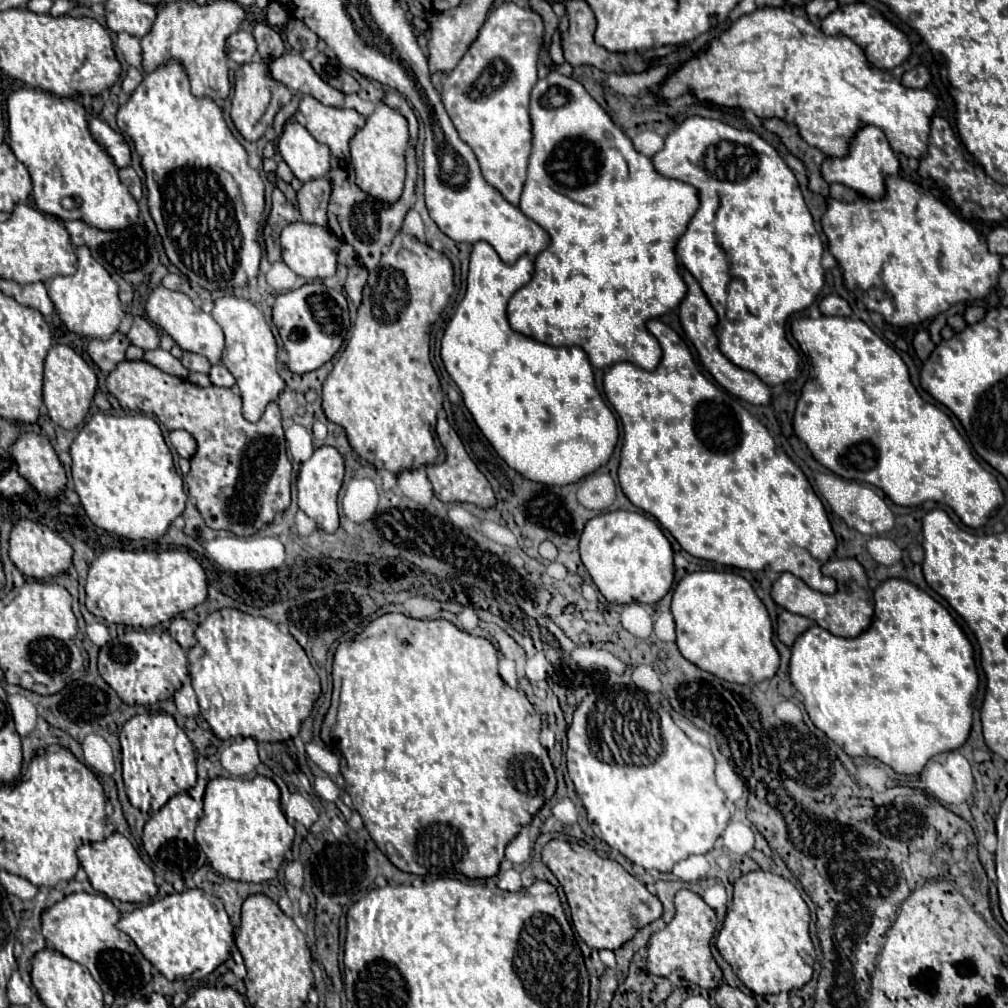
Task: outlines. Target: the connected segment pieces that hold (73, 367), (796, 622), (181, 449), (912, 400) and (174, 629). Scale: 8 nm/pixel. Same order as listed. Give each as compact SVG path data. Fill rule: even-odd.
M54 345L48 351L44 365L44 405L48 409L50 419L64 429L76 429L90 409L94 391L96 373L92 371L92 367L72 347Z
M782 611L782 613L778 615L778 639L780 639L784 645L792 647L794 641L796 641L796 637L798 637L800 633L804 633L806 629L810 629L812 625L814 625L814 621L808 619L808 617L794 615L794 613L790 613L790 611Z
M182 429L170 431L170 441L180 457L190 459L196 453L196 439L188 431L182 431Z
M826 315L820 319L804 317L792 323L792 335L800 349L812 359L812 377L802 389L798 413L794 415L794 433L826 469L844 479L856 479L880 487L896 505L910 507L924 501L948 505L968 527L982 527L988 521L990 511L1004 503L996 477L974 459L950 415L920 397L902 357L864 321Z
M175 617L167 629L169 635L186 651L196 645L194 631L194 627L184 617Z

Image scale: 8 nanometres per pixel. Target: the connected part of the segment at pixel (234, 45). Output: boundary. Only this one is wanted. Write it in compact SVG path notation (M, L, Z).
M238 31L228 39L228 57L236 63L250 63L256 53L256 41L252 33Z

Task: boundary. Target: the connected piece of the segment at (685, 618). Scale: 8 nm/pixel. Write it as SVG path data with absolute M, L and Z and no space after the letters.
M716 571L686 575L674 589L672 615L680 653L700 669L740 685L756 685L778 671L780 655L772 643L770 615L744 577Z

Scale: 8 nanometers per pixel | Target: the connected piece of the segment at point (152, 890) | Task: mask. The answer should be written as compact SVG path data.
M112 833L100 843L84 843L78 849L78 859L80 859L80 865L84 867L92 887L110 899L128 901L128 903L148 903L158 893L152 869L140 859L136 849L132 847L132 843L120 833Z

